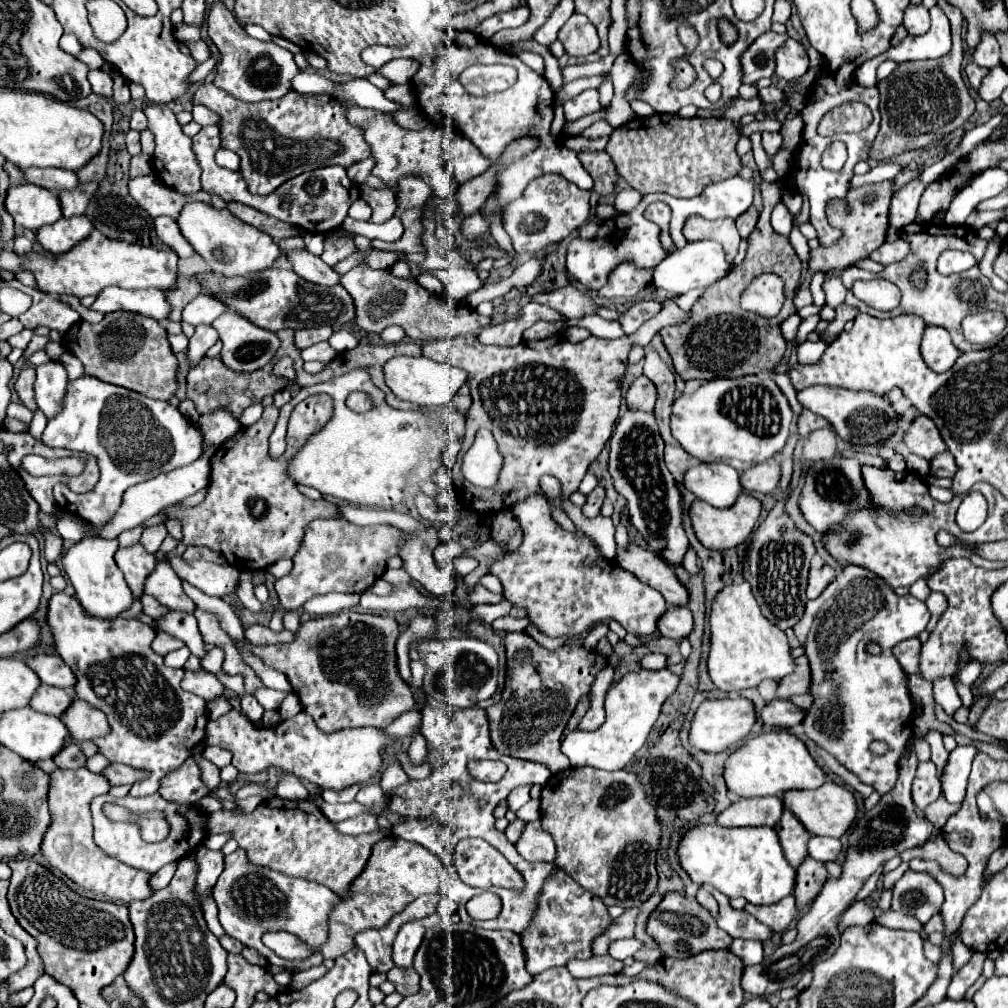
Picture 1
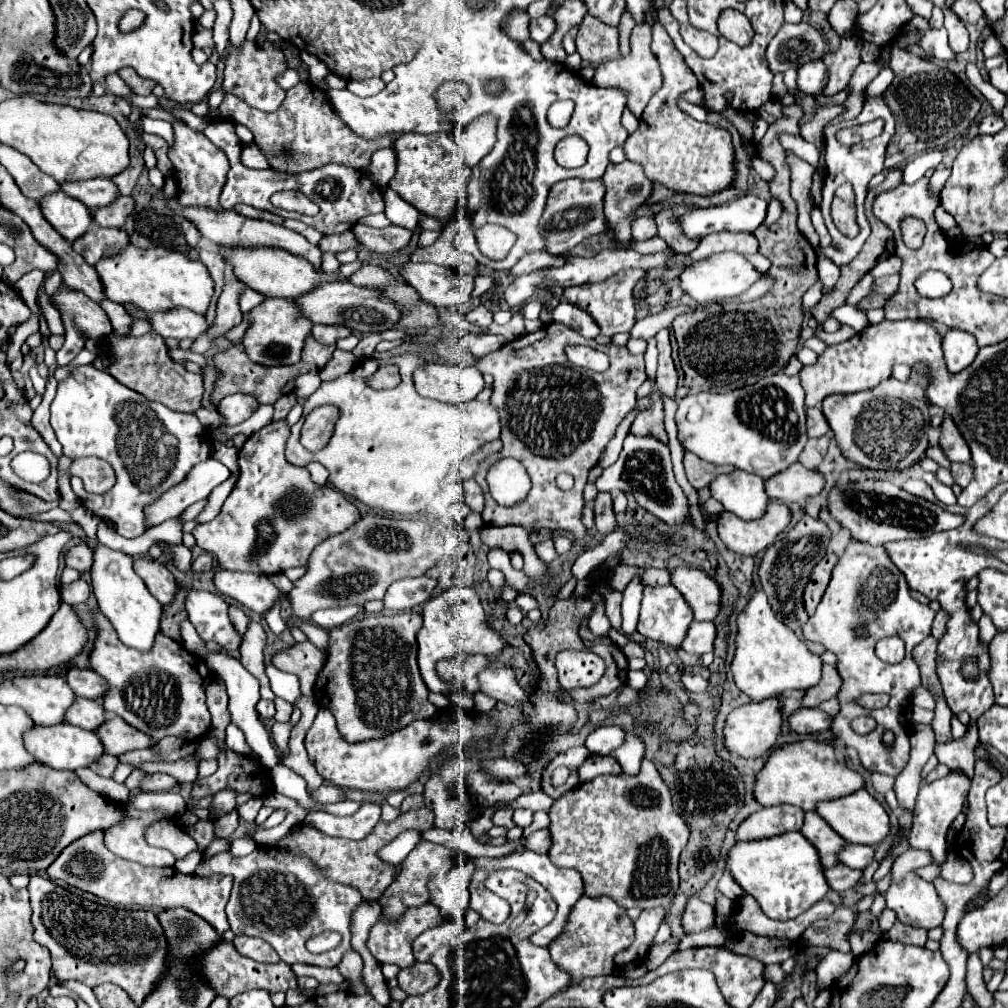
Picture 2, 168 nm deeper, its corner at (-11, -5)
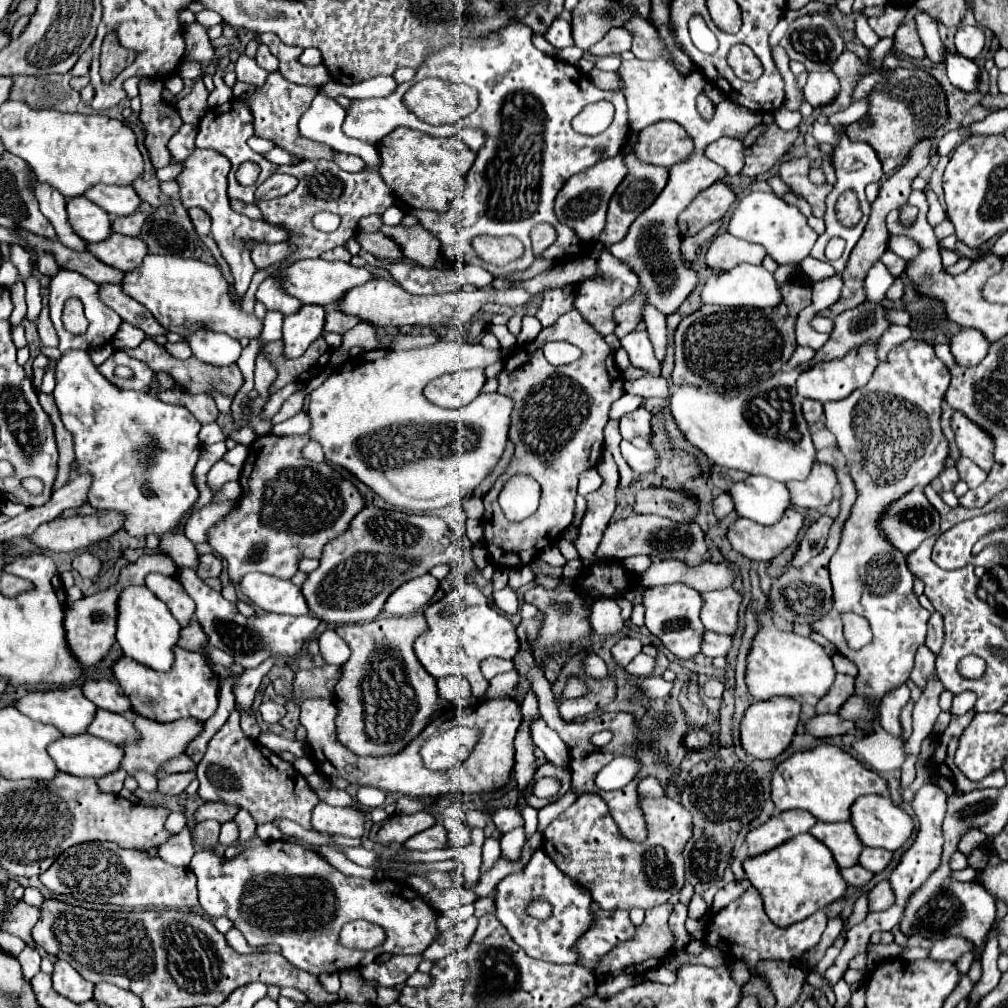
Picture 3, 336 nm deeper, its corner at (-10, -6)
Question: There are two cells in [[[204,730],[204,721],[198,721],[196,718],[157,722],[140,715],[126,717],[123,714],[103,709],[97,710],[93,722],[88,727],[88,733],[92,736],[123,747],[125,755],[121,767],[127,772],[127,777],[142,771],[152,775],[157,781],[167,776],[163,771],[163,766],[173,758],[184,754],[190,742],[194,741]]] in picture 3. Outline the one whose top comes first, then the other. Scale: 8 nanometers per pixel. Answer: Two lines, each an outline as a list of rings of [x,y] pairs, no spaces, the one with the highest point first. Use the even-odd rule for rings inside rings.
[[[99,709],[88,733],[102,740],[107,740],[118,747],[135,744],[141,737],[135,729],[132,717]]]
[[[134,715],[132,719],[134,727],[141,737],[137,743],[123,747],[125,755],[121,767],[127,772],[127,777],[142,771],[160,781],[167,776],[163,771],[163,766],[173,758],[184,754],[190,742],[194,741],[205,730],[204,721],[198,721],[198,719],[191,717],[172,722],[157,722],[140,715]]]

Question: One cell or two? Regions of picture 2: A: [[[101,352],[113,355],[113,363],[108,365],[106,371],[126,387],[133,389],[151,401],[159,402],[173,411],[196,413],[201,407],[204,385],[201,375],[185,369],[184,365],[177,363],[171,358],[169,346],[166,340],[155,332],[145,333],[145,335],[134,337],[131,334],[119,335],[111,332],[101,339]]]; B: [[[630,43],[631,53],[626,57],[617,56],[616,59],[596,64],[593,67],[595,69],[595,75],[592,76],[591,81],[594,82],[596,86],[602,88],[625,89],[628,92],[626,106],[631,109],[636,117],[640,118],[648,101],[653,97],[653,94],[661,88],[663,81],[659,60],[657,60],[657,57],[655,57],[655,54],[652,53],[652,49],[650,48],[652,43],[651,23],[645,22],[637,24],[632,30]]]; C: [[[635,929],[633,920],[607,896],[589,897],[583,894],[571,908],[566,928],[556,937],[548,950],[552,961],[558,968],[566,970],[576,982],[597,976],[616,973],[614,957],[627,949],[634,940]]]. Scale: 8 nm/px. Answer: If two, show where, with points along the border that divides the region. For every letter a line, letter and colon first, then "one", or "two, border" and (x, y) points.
A: one
B: one
C: one

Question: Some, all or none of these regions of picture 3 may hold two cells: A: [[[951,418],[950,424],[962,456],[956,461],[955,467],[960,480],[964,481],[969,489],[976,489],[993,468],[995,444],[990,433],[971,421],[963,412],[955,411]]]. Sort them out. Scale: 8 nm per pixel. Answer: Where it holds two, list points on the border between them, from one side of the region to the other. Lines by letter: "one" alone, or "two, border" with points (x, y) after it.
A: two, border (962, 457), (969, 457), (986, 473)

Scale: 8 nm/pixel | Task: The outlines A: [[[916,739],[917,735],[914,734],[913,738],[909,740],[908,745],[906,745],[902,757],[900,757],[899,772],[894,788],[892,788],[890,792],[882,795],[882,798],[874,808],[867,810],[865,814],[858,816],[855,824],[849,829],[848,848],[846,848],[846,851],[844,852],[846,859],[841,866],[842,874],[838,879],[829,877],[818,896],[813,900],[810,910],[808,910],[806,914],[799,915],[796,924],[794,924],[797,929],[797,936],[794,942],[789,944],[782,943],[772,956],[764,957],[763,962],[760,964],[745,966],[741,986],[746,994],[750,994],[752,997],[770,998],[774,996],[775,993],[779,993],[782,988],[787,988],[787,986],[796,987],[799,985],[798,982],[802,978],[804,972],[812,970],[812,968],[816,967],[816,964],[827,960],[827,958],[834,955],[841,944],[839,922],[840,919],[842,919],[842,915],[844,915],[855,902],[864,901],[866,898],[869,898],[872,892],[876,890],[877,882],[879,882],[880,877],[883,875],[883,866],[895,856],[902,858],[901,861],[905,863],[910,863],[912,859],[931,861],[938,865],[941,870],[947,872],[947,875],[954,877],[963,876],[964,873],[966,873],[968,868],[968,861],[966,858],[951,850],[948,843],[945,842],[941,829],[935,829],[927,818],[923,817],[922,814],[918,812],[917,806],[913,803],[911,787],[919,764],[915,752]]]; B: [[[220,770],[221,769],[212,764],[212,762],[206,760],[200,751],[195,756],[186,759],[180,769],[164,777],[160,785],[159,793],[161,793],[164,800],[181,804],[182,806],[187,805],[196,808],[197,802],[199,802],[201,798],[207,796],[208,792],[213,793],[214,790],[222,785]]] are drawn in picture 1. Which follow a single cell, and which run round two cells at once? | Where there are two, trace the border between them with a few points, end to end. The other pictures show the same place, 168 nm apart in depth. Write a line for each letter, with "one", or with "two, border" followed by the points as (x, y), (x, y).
A: two, border (934, 828), (922, 845), (906, 848), (899, 855)
B: two, border (192, 758), (198, 765), (201, 780), (208, 791)

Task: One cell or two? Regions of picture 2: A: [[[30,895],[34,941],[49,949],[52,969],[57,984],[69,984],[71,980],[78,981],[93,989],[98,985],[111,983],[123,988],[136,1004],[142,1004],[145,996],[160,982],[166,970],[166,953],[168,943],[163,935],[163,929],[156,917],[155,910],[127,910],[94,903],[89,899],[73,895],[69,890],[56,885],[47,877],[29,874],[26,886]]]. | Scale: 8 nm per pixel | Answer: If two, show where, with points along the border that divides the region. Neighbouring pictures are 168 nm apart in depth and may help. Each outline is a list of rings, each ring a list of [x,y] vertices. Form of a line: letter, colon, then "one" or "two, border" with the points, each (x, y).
A: one

